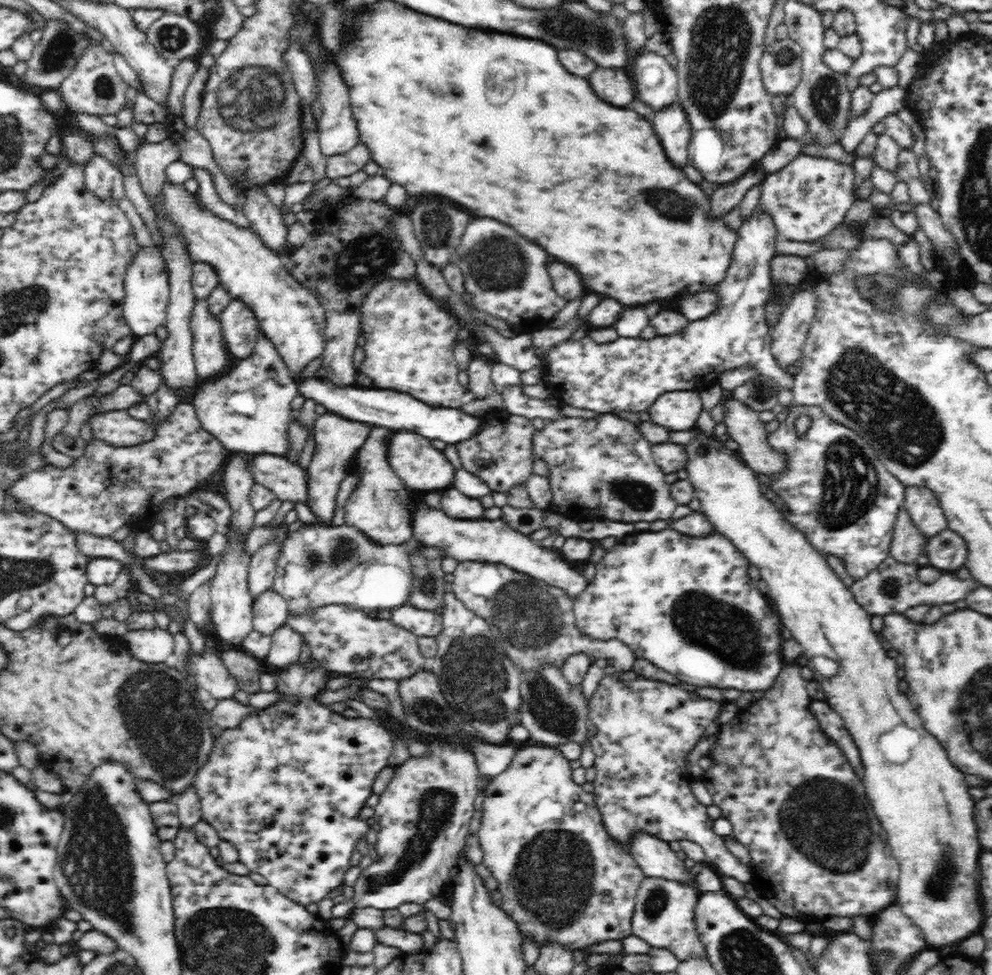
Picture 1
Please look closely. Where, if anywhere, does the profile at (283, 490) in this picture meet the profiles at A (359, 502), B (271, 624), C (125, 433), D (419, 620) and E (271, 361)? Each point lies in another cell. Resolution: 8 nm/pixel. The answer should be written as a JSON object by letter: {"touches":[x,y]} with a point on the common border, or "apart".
{"A":"apart","B":"apart","C":"apart","D":"apart","E":{"touches":[261,454]}}

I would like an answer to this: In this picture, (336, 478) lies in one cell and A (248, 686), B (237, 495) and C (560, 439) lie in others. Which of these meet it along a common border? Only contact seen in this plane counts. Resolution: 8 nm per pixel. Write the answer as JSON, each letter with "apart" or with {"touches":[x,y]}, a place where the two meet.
{"A":"apart","B":"apart","C":"apart"}

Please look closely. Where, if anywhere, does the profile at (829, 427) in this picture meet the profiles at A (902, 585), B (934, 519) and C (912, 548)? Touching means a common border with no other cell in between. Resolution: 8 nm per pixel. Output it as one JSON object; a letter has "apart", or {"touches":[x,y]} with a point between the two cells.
{"A":{"touches":[872,569]},"B":{"touches":[904,497]},"C":{"touches":[893,531]}}

